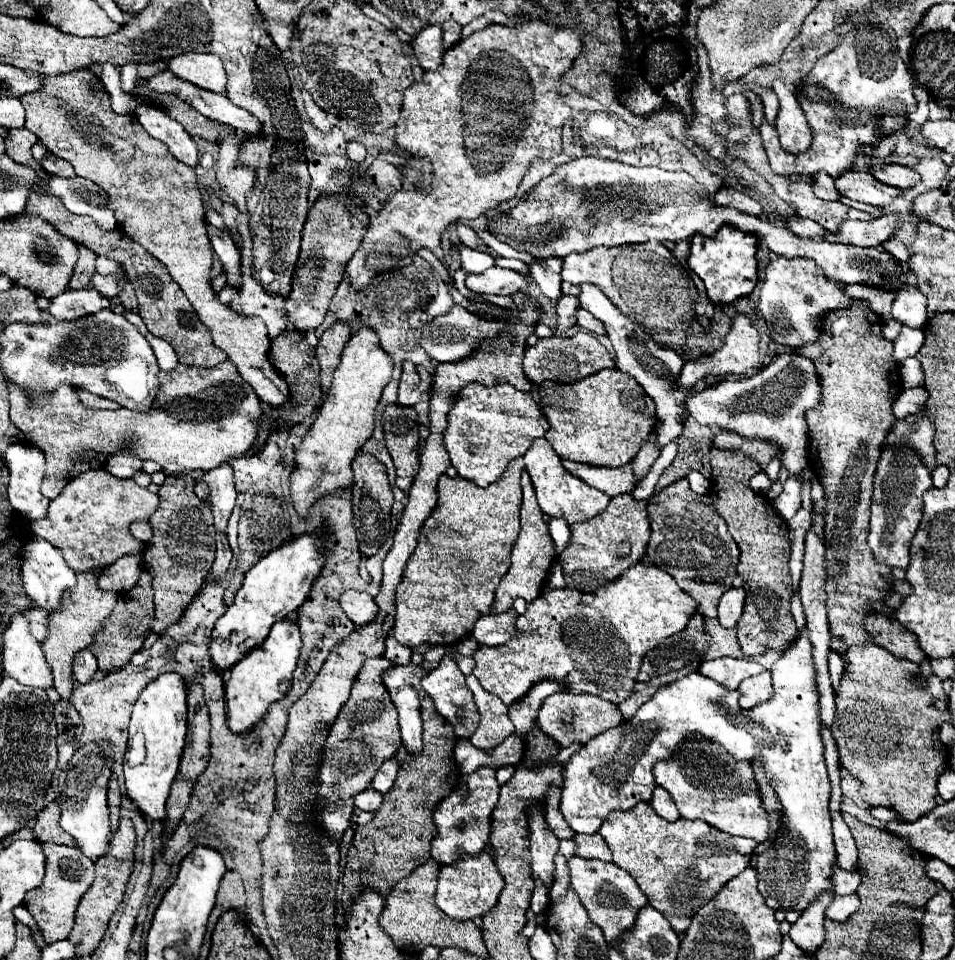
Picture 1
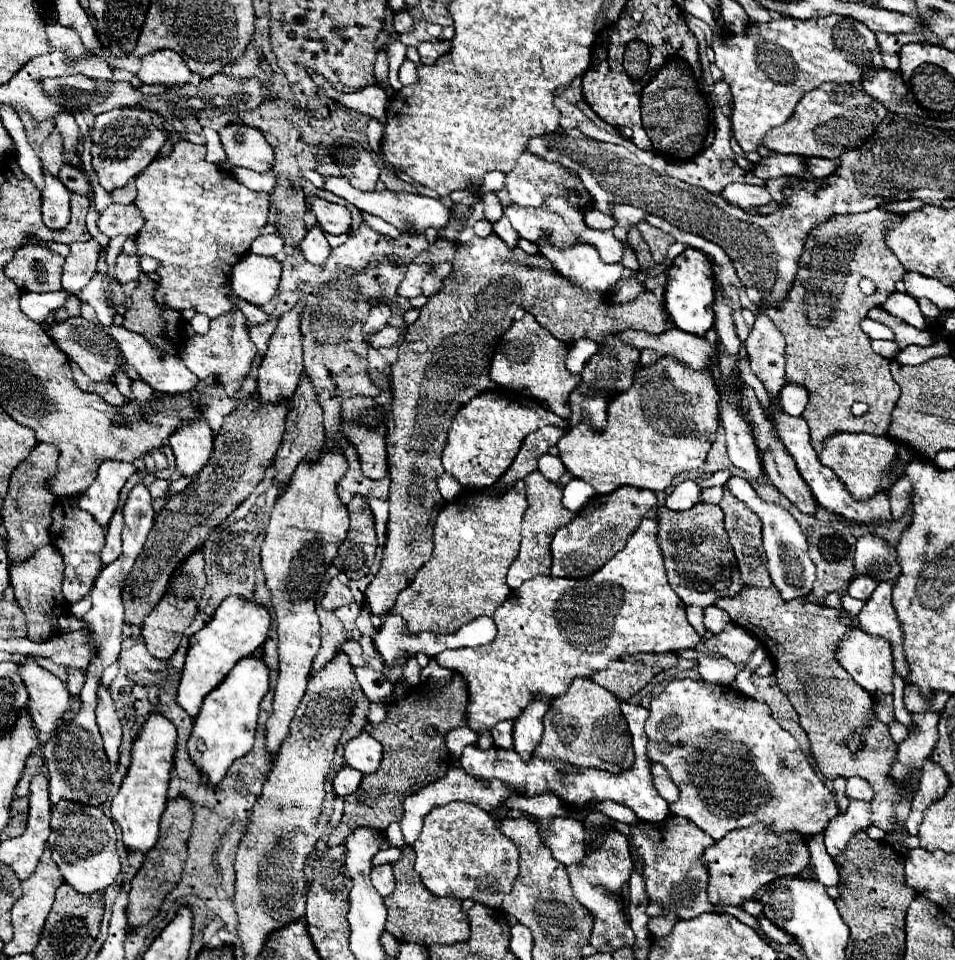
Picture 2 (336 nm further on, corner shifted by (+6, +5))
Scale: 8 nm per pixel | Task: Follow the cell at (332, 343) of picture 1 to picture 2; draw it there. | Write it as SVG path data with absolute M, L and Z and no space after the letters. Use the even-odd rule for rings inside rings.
M305 376L299 386L297 386L297 392L293 394L291 398L291 404L289 404L289 414L285 418L285 434L283 434L283 440L281 440L281 446L277 450L277 456L273 460L273 466L275 466L275 482L279 484L279 488L283 490L287 484L289 484L289 478L293 476L293 472L297 470L297 466L301 462L311 462L311 460L317 460L321 448L323 448L323 442L325 442L325 434L323 434L323 410L321 406L317 404L315 400L315 390L313 390L313 384L309 382L309 378Z

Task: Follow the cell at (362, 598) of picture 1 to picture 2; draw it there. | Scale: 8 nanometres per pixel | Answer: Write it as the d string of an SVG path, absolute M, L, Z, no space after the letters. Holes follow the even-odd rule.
M331 578L331 582L325 588L325 596L321 600L321 606L325 610L337 610L339 606L345 606L351 602L353 602L353 594L351 594L349 586L345 586L339 578Z

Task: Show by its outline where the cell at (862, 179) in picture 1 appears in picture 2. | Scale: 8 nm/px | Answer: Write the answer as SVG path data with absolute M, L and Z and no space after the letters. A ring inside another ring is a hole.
M769 154L761 162L753 164L751 174L757 178L779 178L779 176L805 176L805 162L793 154Z

